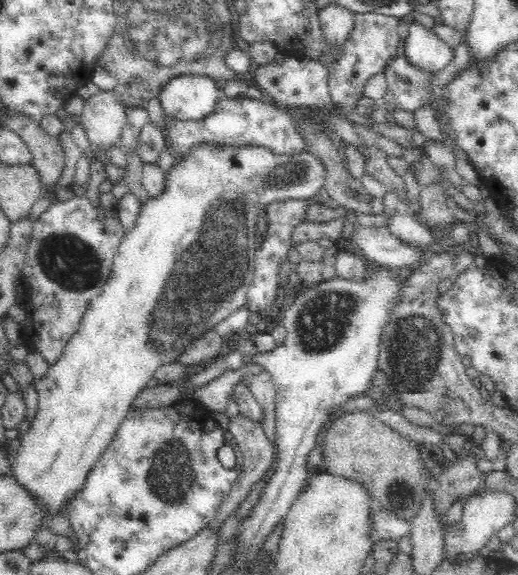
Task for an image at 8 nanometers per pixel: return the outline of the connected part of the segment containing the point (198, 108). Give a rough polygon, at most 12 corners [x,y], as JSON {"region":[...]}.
{"region":[[180,74],[157,98],[164,114],[199,119],[214,110],[221,83]]}

